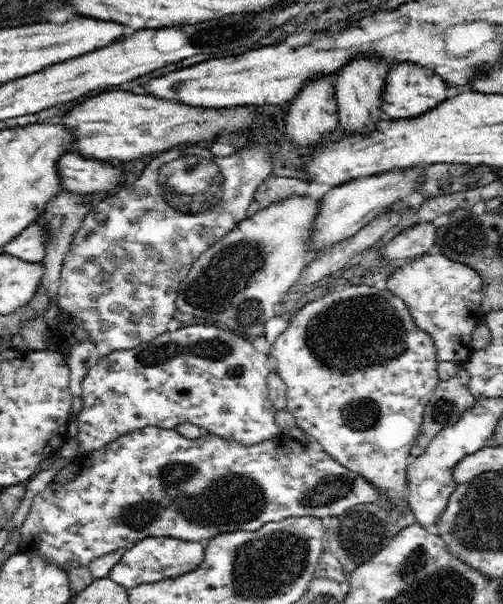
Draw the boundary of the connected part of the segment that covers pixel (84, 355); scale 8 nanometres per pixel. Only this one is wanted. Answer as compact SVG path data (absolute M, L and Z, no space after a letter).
M91 341L79 342L71 346L66 356L70 370L69 389L73 397L80 397L83 393L83 379L89 369L99 363L101 356L96 344Z

